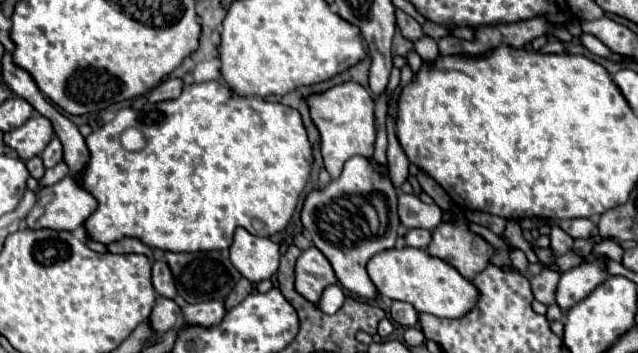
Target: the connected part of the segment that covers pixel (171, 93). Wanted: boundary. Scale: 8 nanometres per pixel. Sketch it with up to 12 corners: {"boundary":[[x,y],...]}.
{"boundary":[[164,80],[148,94],[148,102],[174,100],[182,80]]}

